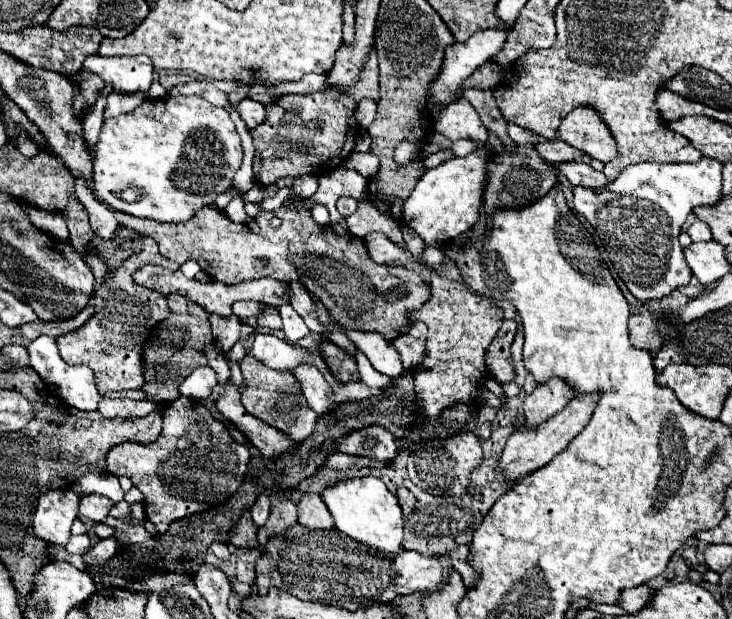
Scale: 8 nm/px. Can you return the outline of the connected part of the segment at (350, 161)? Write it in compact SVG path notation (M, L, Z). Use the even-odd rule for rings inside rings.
M371 151L369 153L351 153L345 159L345 163L341 163L341 167L343 169L355 169L355 171L359 171L361 175L365 175L369 179L369 177L373 177L377 173L379 159Z

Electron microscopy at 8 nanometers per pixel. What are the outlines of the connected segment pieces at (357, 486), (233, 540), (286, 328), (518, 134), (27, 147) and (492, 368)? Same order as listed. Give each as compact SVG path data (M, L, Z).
M363 477L341 481L335 487L325 489L321 497L335 519L337 531L341 531L343 535L385 553L397 555L403 551L403 511L397 503L397 497L387 489L381 479Z
M249 511L243 513L243 517L237 521L237 525L229 531L229 545L241 547L241 549L253 549L257 547L257 525L253 525L253 519Z
M285 305L285 307L279 307L279 313L283 317L283 333L289 341L297 341L301 337L305 337L310 332L309 328L303 319L297 315L297 311L291 307L291 305Z
M508 124L507 130L511 139L513 139L513 141L515 141L518 145L524 145L526 143L536 145L537 143L548 141L547 139L531 131L527 131L515 124Z
M19 133L15 139L15 147L25 155L25 157L33 157L35 155L35 143L27 133Z
M503 319L501 329L497 331L497 335L485 355L487 373L489 373L489 377L493 377L499 383L513 381L513 375L515 375L513 363L511 363L511 351L509 351L515 331L517 331L517 323L513 319Z

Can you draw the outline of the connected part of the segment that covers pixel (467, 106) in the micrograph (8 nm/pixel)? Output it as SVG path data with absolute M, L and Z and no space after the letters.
M457 99L449 103L437 117L435 129L449 141L457 139L475 139L485 143L489 131L483 127L477 111L467 99Z

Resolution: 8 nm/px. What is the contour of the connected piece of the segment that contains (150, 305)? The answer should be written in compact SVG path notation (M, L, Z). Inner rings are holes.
M143 237L143 251L131 255L121 265L121 269L111 273L111 277L105 279L105 283L101 283L91 295L89 299L89 305L93 307L91 319L83 327L57 337L59 353L67 363L71 365L89 363L89 367L95 371L95 383L101 395L143 387L145 345L151 333L155 331L155 327L165 319L165 315L169 315L165 295L161 295L159 291L141 287L133 281L133 273L145 265L161 265L169 271L179 269L177 263L165 259L159 253L157 243L151 237Z

